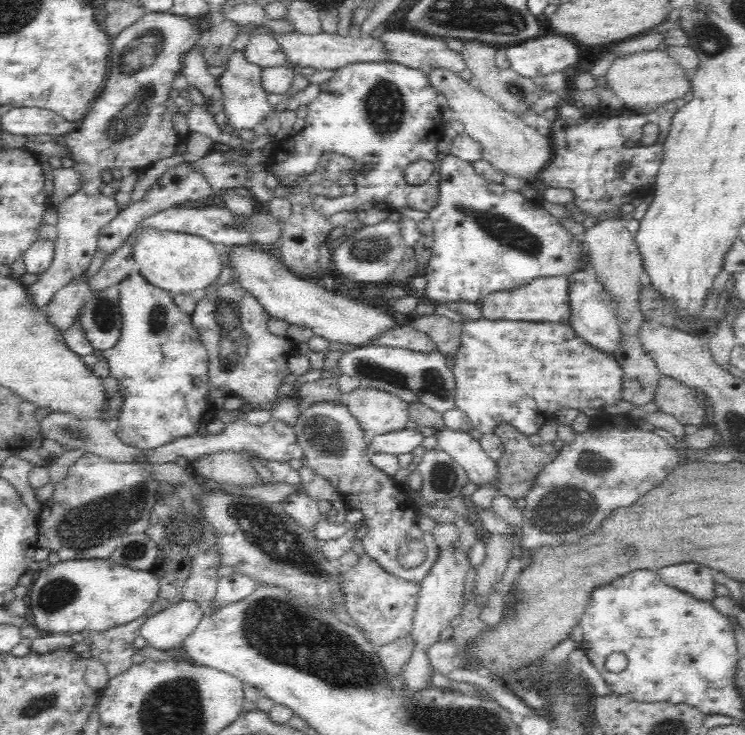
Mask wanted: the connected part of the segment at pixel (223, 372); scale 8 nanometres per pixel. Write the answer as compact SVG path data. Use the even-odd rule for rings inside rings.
M228 283L224 286L207 289L206 296L200 300L191 314L193 327L196 329L201 342L208 353L207 375L211 388L222 390L227 396L244 398L245 404L251 404L255 408L269 408L278 402L278 388L290 374L288 358L296 355L296 344L289 338L276 338L268 330L269 314L264 307L240 286Z

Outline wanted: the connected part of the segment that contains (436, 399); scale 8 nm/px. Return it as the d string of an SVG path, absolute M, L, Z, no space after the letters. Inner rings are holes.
M370 344L343 352L338 367L342 374L357 378L363 387L385 390L408 404L422 402L442 415L455 408L455 376L446 365L446 356L438 350L412 352L405 348Z

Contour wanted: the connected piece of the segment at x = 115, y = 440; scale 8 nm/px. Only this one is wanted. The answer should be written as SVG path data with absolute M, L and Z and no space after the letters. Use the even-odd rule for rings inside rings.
M50 413L40 422L43 439L50 439L58 442L68 450L82 449L116 463L132 463L138 459L143 451L132 446L127 446L118 438L115 427L105 420L84 419L78 420L66 413Z

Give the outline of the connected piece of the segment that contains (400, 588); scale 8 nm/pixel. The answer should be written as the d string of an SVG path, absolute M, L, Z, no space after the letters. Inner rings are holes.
M366 554L358 557L357 565L340 574L340 589L344 597L342 605L350 618L361 628L362 634L372 645L384 646L410 635L420 596L420 585L388 574Z

